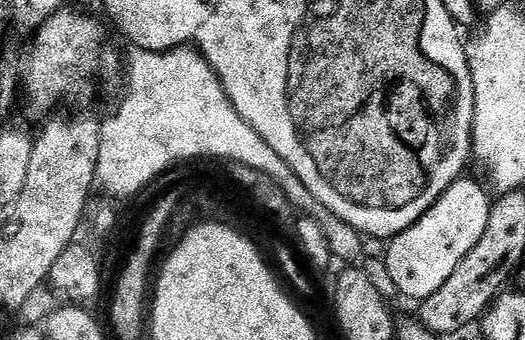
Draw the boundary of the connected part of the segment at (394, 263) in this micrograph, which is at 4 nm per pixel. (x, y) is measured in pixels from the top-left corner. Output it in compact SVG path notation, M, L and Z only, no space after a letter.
M462 176L455 180L422 218L388 241L383 257L404 299L421 302L435 294L485 234L492 201L479 183L468 178Z

